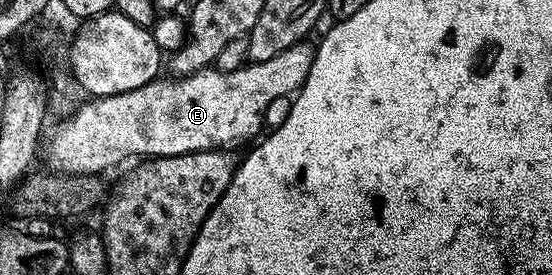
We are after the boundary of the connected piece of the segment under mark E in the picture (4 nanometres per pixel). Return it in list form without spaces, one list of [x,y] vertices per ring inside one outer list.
[[[302,42],[275,54],[275,58],[246,63],[239,70],[218,72],[210,66],[190,76],[152,80],[139,90],[86,99],[86,104],[54,126],[49,141],[43,144],[43,160],[54,173],[98,175],[134,158],[232,149],[232,144],[262,135],[265,111],[275,98],[292,97],[301,91],[314,55],[314,45]]]

